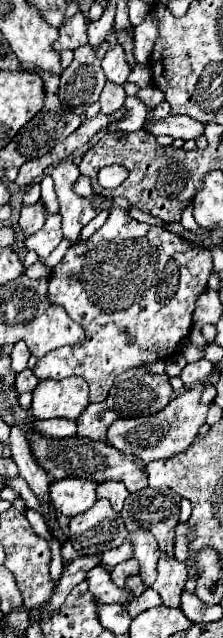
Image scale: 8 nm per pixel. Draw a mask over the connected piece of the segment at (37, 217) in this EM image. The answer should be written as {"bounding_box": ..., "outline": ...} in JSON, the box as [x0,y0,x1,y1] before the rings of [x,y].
{"bounding_box":[18,203,44,239],"outline":[[[36,203],[36,205],[22,209],[20,219],[18,219],[22,239],[34,235],[42,225],[44,225],[44,205],[42,203]]]}

